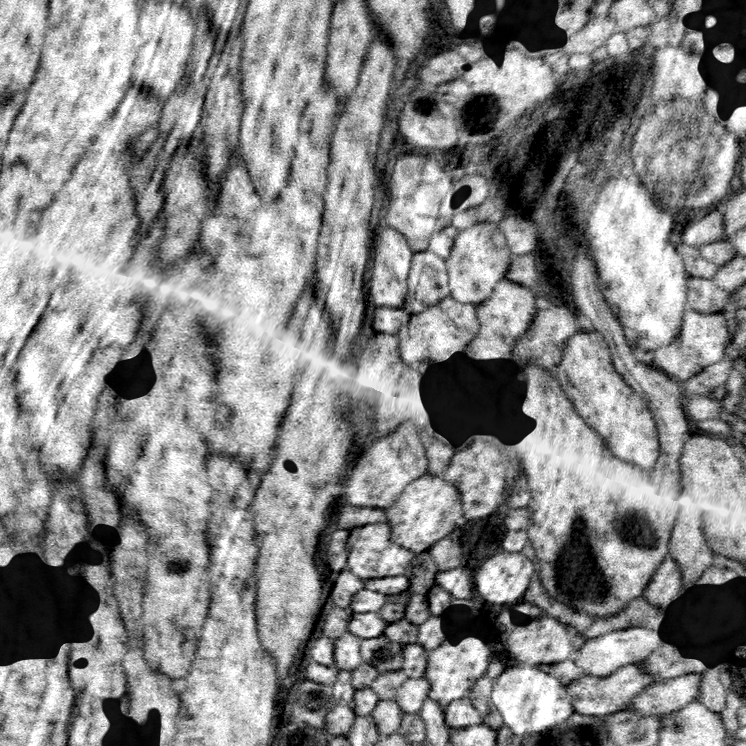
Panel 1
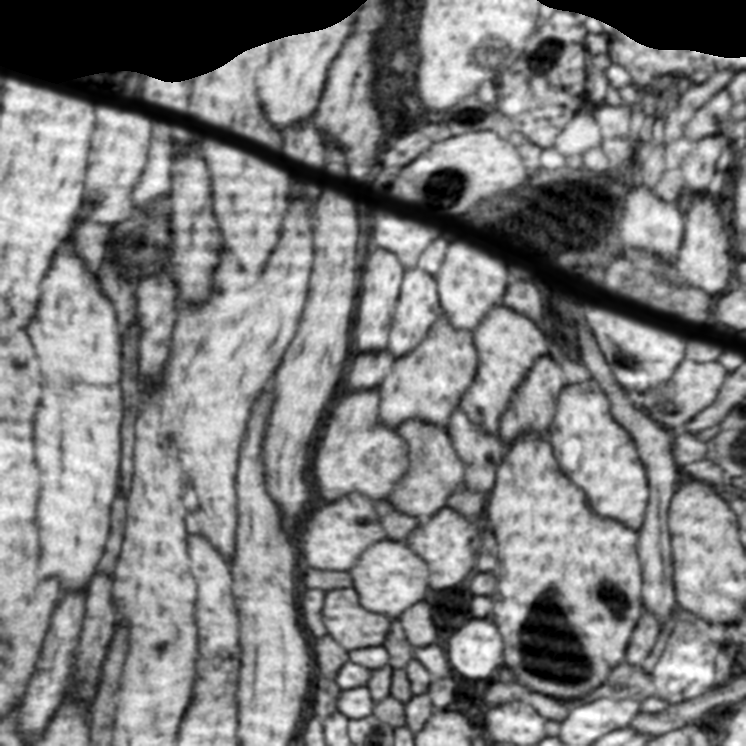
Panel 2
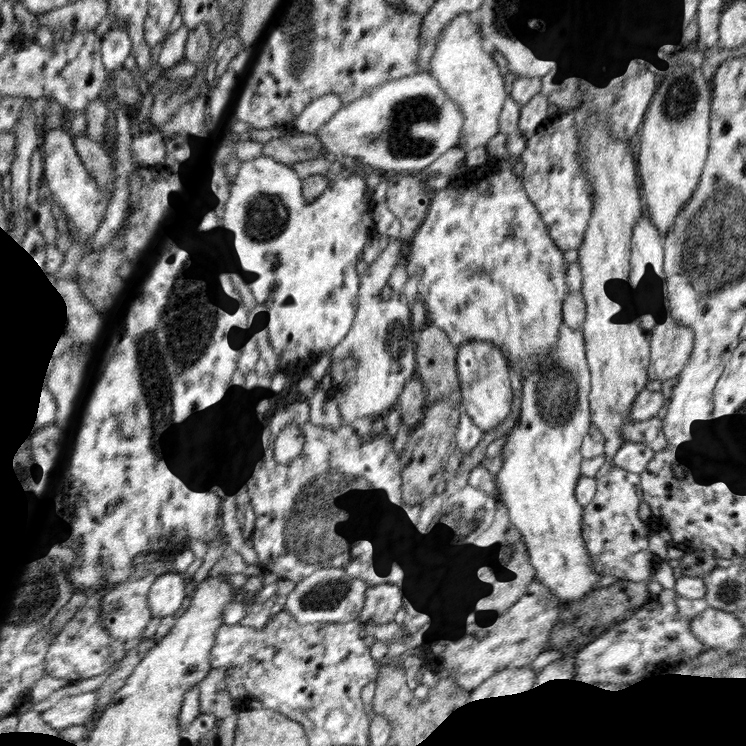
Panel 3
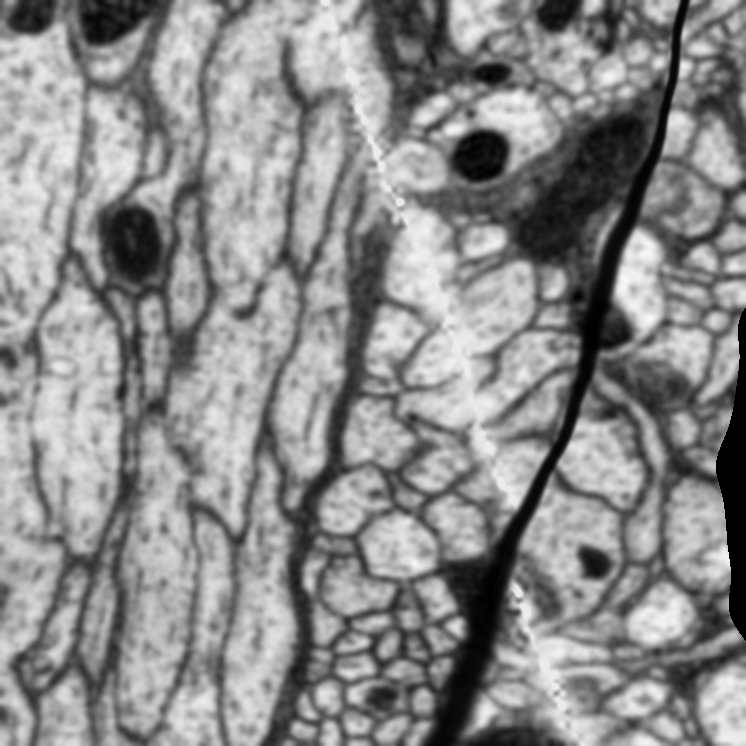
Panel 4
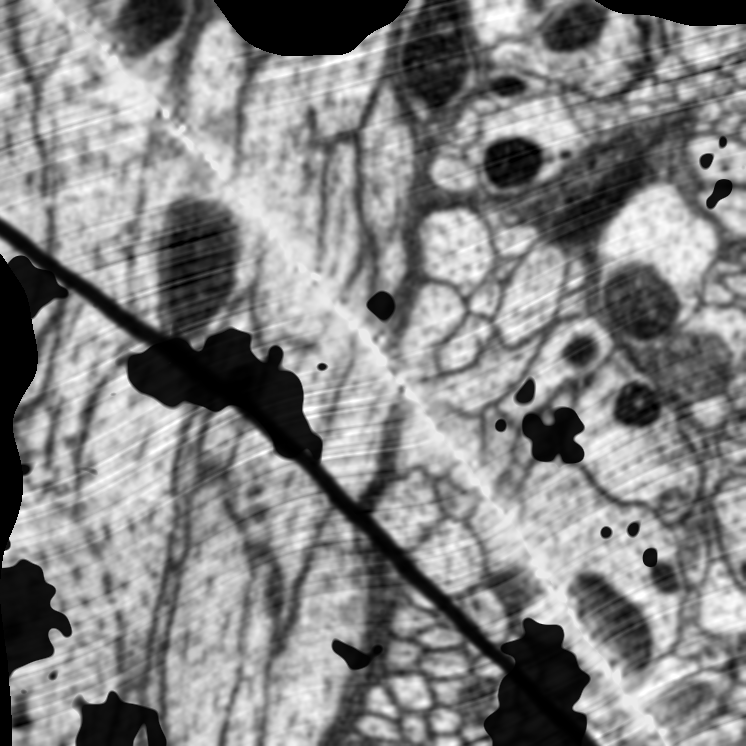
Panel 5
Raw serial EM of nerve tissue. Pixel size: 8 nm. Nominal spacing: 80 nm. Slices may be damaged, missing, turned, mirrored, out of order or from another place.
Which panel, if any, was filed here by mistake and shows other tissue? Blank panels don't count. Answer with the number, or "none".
3

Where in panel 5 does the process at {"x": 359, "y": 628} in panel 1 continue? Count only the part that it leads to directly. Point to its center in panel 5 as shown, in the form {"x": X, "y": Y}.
{"x": 454, "y": 664}

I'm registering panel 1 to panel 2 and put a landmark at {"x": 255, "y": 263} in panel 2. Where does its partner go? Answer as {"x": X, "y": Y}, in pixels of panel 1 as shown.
{"x": 270, "y": 206}

